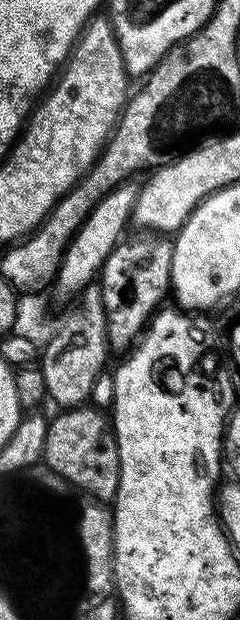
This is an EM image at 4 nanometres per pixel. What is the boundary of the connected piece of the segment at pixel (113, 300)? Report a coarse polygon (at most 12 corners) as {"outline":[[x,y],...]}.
{"outline":[[124,239],[97,277],[107,342],[126,353],[171,288],[173,244]]}

